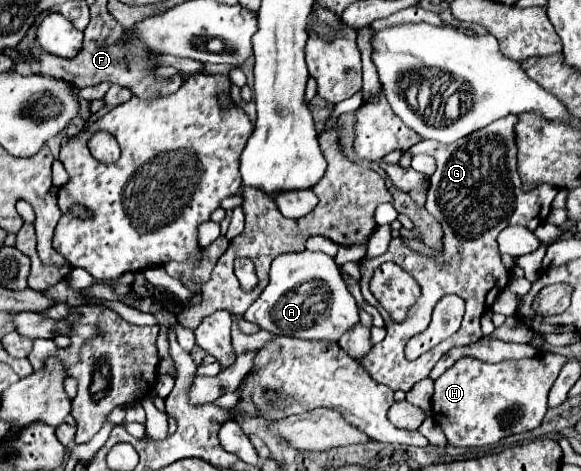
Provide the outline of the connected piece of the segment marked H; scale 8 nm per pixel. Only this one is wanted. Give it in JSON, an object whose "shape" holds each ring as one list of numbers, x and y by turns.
{"shape":[[552,352,500,364,486,364,470,356,460,358,434,380,432,416,452,446,486,446,504,436,532,430,546,414,548,390,564,362,564,356]]}

